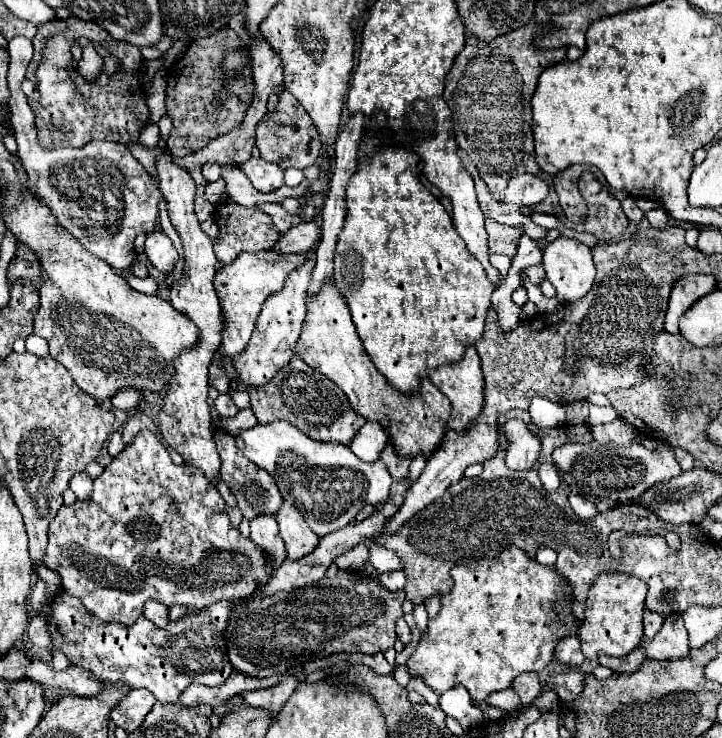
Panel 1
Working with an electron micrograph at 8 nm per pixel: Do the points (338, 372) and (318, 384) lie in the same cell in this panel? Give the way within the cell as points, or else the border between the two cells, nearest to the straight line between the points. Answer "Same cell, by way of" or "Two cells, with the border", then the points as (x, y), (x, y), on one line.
Two cells, with the border (304, 361), (312, 369), (316, 369), (318, 373), (328, 377), (330, 381), (333, 381), (340, 387), (348, 399)

